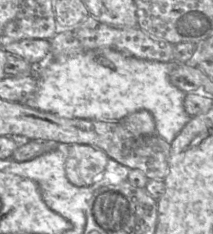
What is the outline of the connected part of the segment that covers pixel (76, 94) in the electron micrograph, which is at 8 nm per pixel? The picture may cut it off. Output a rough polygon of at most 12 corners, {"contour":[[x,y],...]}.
{"contour":[[110,48],[36,66],[29,107],[103,122],[149,111],[169,144],[192,118],[181,63]]}

